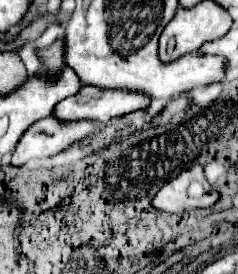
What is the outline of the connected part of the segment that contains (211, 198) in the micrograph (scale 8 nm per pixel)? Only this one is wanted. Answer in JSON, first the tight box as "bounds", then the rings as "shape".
{"bounds":[153,166,219,214],"shape":[[[201,166],[185,170],[181,176],[167,182],[157,196],[153,206],[163,212],[183,214],[193,208],[211,208],[219,202],[219,192],[213,192]]]}

